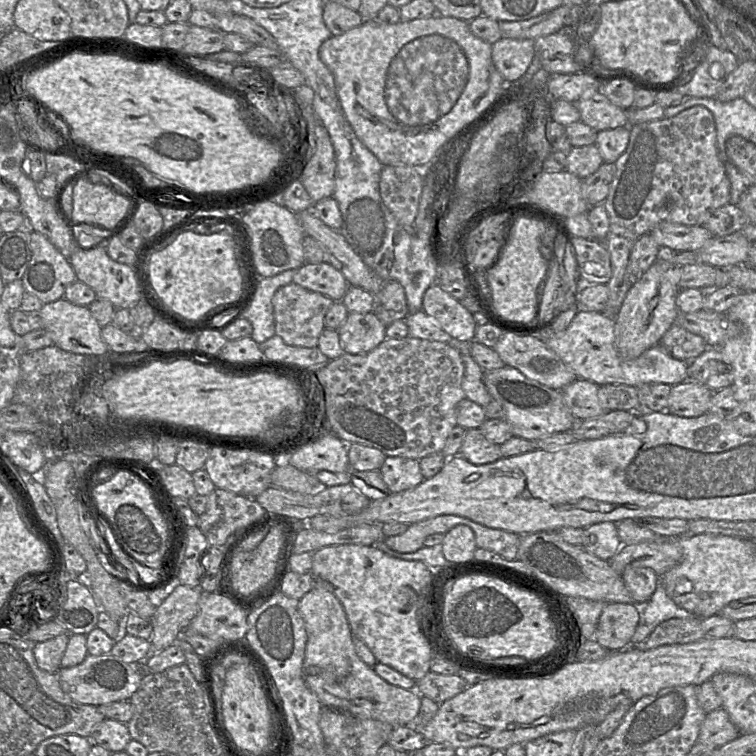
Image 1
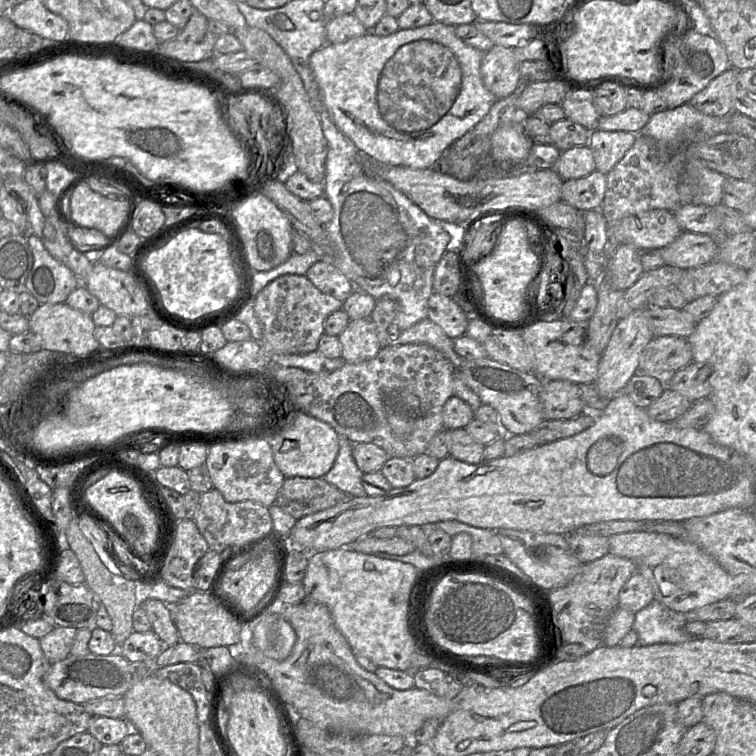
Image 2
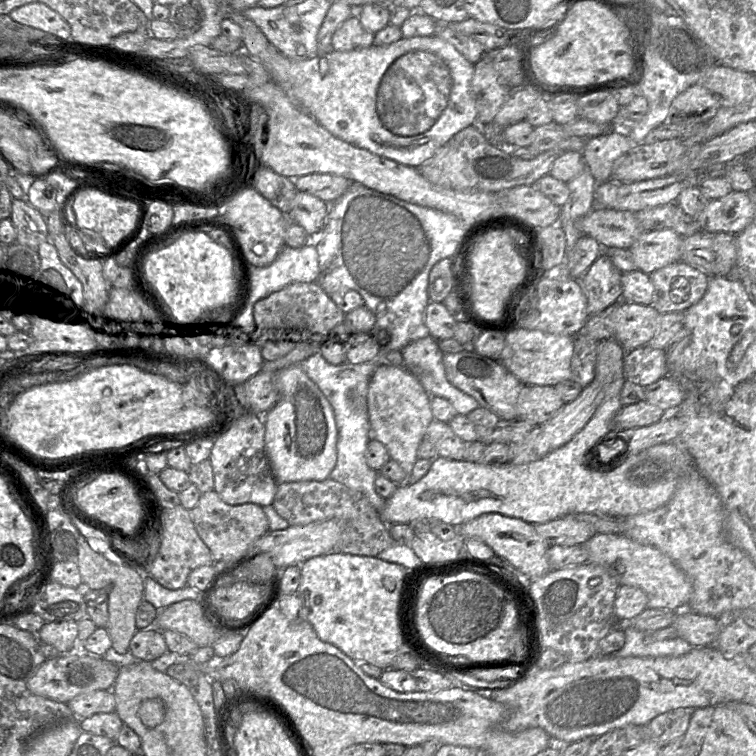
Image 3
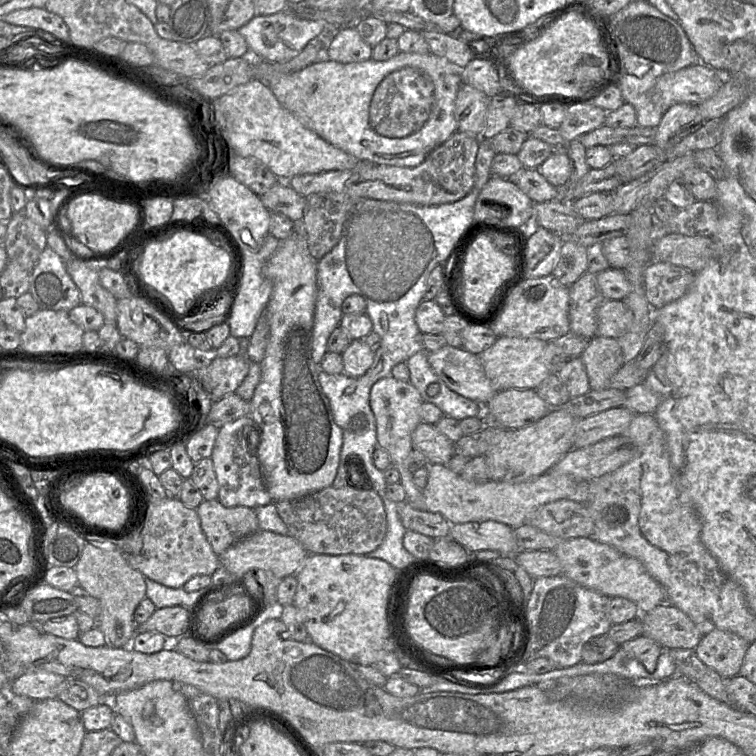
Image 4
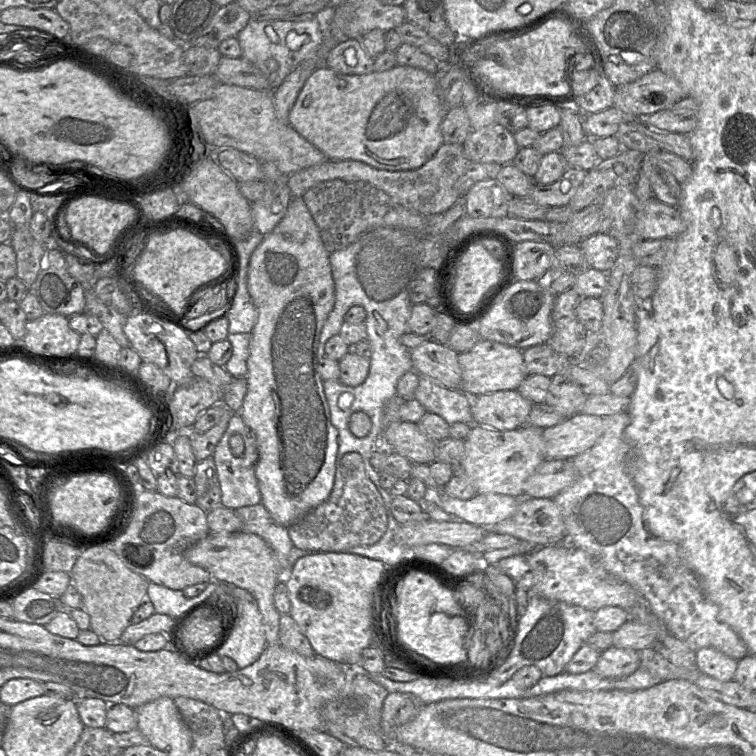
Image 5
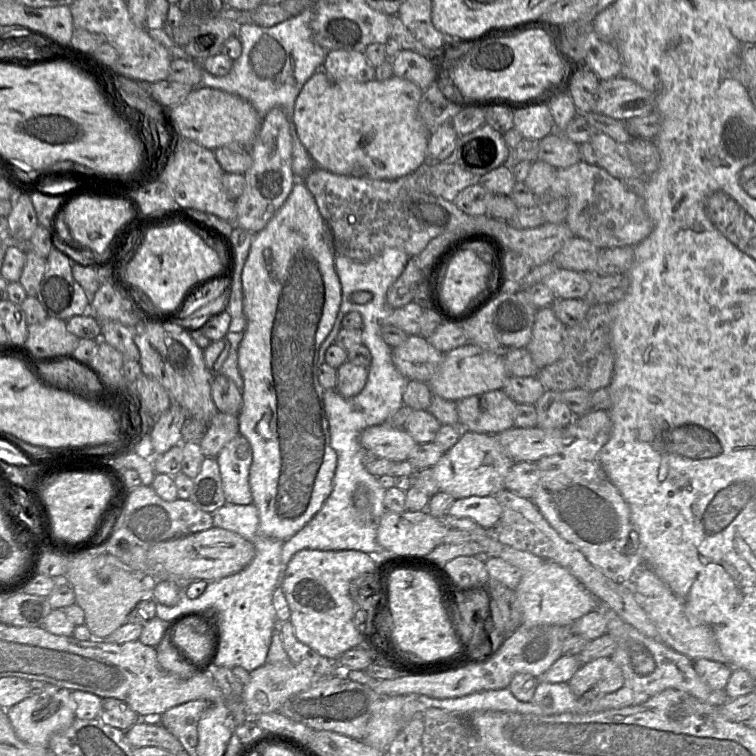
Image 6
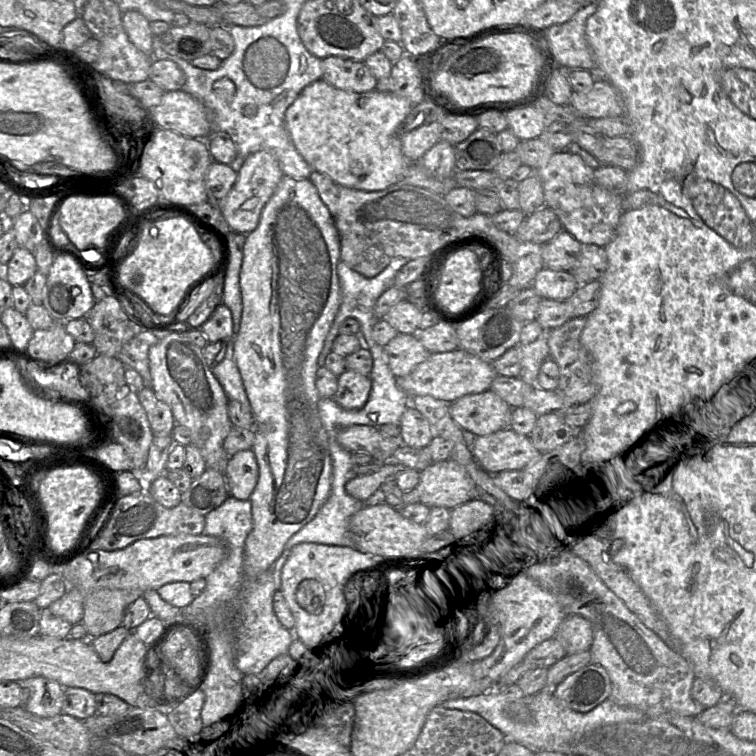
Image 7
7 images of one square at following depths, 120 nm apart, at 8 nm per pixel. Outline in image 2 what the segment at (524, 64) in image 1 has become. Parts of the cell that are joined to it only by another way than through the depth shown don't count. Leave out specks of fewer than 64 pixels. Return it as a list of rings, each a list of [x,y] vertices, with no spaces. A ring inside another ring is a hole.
[[[494,45],[485,52],[480,71],[486,88],[496,99],[513,93],[521,78],[514,48],[504,46]]]

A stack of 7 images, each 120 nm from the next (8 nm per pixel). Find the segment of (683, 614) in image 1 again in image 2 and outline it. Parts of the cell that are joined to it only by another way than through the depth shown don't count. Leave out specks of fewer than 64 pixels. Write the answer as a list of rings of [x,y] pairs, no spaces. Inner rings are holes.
[[[653,600],[635,614],[633,630],[638,634],[639,646],[669,643],[680,644],[696,636],[684,629],[683,613],[675,612],[658,600]]]

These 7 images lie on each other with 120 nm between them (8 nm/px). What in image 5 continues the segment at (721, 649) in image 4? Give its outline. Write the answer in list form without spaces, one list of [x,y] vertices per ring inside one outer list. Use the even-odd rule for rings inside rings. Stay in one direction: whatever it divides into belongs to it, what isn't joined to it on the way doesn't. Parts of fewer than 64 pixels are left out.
[[[711,647],[698,650],[695,657],[697,667],[703,674],[722,682],[733,680],[737,660]]]

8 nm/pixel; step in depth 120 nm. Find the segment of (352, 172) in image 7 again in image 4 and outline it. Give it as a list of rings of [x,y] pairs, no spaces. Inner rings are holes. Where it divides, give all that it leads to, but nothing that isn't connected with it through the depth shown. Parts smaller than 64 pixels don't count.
[[[399,52],[386,61],[346,64],[321,58],[298,72],[274,76],[268,87],[306,128],[358,160],[415,167],[458,131],[454,110],[463,68],[432,53]]]

